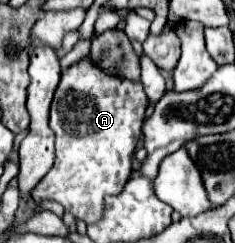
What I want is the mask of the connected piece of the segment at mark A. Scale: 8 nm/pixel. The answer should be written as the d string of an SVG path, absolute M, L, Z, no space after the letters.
M89 55L65 69L51 103L49 123L57 135L57 159L53 169L35 187L33 201L57 201L87 225L99 221L105 197L117 195L131 177L133 151L141 137L145 109L147 95L141 81L129 81L117 75L117 71L101 71Z

